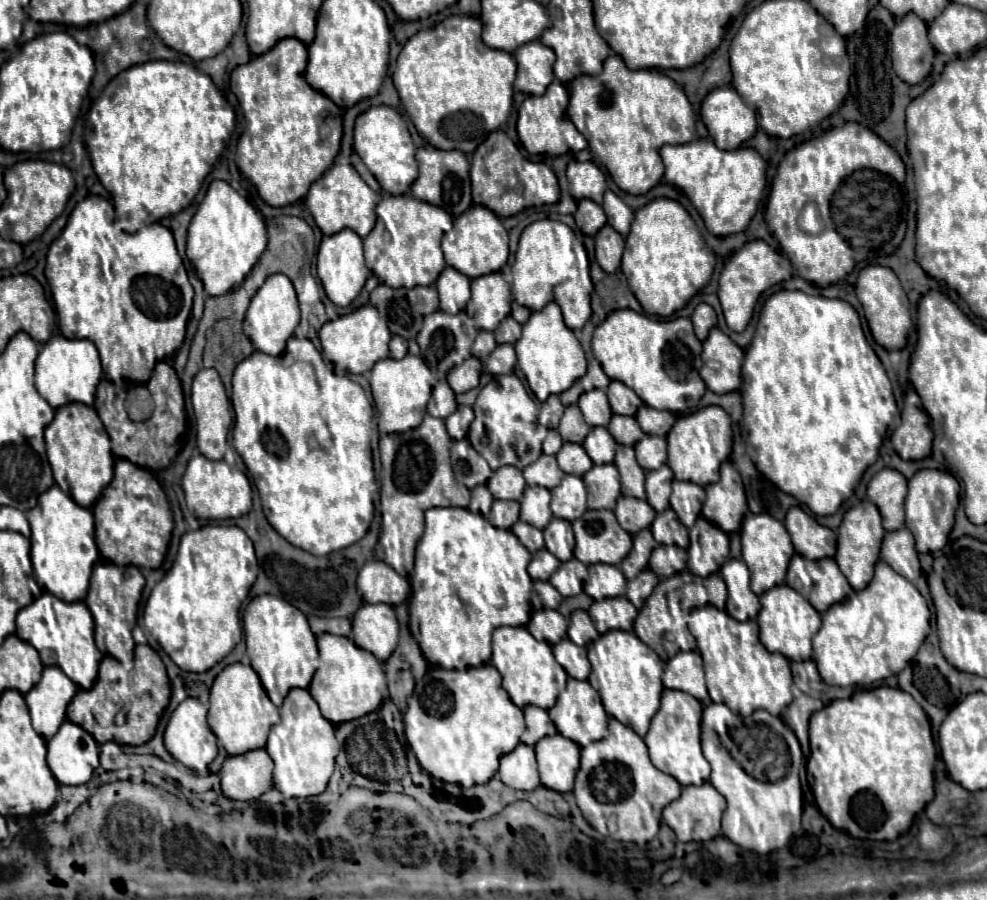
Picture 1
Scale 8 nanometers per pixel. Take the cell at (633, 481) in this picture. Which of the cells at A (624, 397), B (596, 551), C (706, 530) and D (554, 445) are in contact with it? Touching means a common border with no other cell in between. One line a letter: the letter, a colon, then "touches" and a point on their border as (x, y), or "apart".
A: apart
B: apart
C: apart
D: apart

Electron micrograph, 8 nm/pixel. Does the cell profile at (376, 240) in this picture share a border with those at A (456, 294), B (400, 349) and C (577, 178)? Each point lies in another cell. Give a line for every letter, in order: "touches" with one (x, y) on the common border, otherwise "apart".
A: touches (439, 275)
B: apart
C: apart

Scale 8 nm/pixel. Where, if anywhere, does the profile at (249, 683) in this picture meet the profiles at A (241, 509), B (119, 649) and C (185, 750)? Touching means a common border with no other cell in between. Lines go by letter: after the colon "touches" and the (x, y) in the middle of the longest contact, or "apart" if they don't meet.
A: apart
B: apart
C: touches (210, 728)

